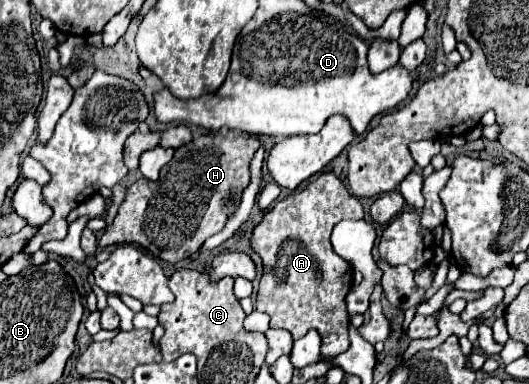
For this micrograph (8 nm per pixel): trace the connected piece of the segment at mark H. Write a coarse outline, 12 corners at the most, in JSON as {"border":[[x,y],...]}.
{"border":[[207,133],[129,187],[99,245],[169,263],[225,227],[257,137]]}

